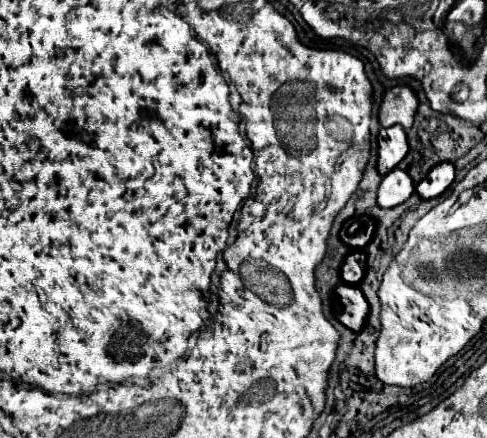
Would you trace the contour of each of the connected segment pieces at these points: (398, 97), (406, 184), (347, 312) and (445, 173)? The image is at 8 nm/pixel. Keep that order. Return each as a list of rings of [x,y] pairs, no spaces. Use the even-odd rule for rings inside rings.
[[[394,86],[386,92],[378,118],[384,128],[400,124],[406,130],[414,122],[414,114],[418,110],[418,96],[410,86]]]
[[[394,168],[382,178],[382,184],[378,188],[378,206],[382,208],[394,208],[410,198],[414,192],[414,182],[410,174],[406,174],[400,168]]]
[[[340,284],[336,288],[336,294],[340,298],[340,312],[338,320],[348,326],[354,332],[360,332],[364,326],[364,320],[370,312],[370,304],[364,296],[364,292],[358,286],[352,284]]]
[[[442,162],[436,164],[426,178],[416,186],[416,192],[422,198],[436,198],[446,192],[446,188],[454,182],[454,164],[452,162]]]

